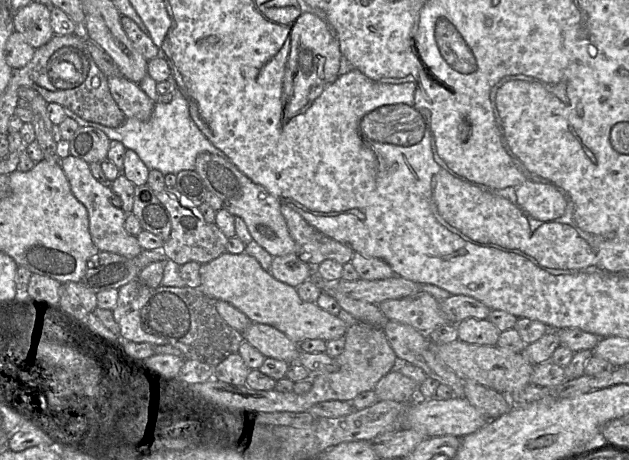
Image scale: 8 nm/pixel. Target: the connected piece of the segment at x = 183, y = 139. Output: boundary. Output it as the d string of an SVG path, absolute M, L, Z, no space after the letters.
M175 90L175 96L171 102L156 102L152 115L147 121L126 118L122 125L115 128L84 120L68 107L63 107L63 111L67 117L74 119L80 127L90 126L100 129L110 140L121 142L126 149L136 152L149 170L159 170L163 175L170 173L176 175L182 170L195 170L196 158L203 152L228 159L225 153L215 147L195 124L190 116L188 102L179 90Z

